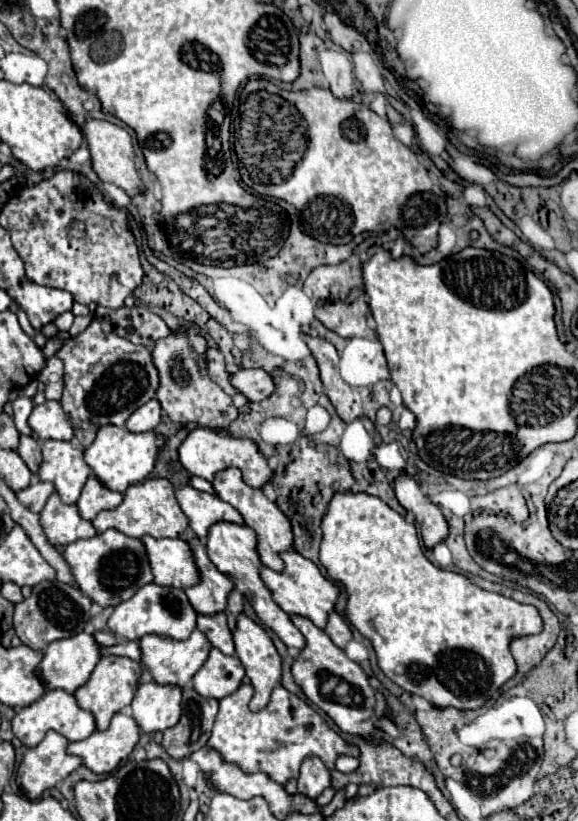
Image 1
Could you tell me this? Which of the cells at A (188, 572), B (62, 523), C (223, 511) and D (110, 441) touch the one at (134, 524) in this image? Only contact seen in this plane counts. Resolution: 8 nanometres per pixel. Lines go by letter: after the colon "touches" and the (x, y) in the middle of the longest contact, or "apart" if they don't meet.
A: touches (160, 537)
B: touches (94, 527)
C: touches (180, 507)
D: touches (134, 483)

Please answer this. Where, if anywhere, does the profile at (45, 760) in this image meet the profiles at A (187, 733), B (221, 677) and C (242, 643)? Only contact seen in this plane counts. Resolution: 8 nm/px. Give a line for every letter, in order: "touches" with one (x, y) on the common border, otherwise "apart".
A: apart
B: apart
C: apart

